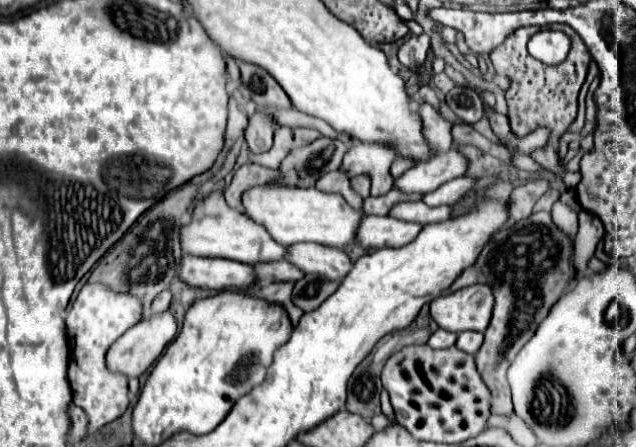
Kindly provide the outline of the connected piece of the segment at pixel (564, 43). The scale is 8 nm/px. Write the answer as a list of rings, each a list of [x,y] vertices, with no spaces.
[[[555,30],[540,31],[528,42],[529,54],[545,64],[563,62],[569,48],[571,48],[569,36],[563,32],[555,32]]]

